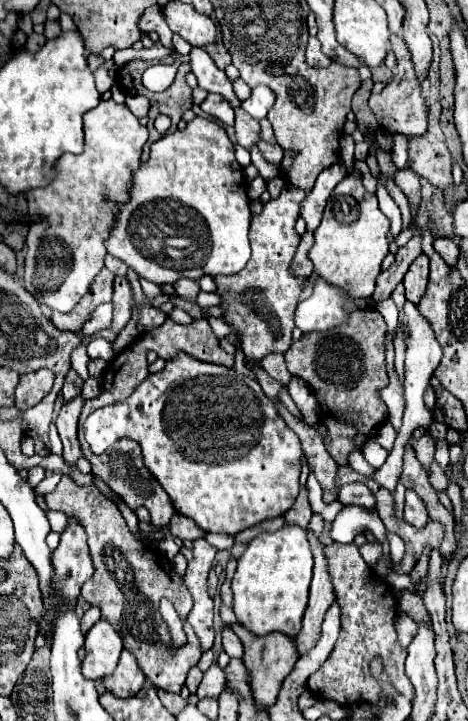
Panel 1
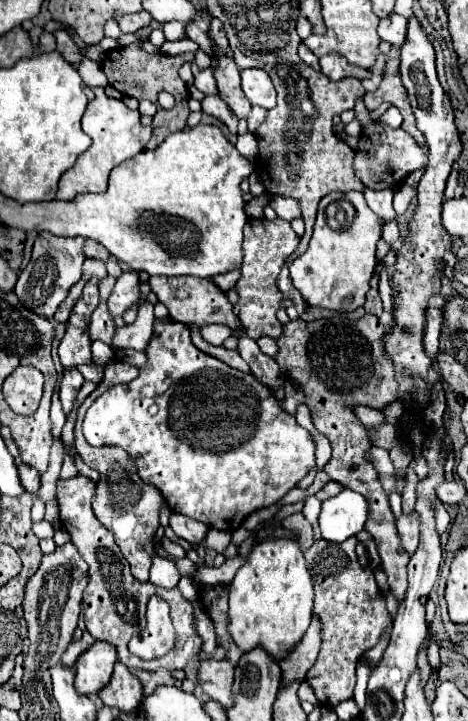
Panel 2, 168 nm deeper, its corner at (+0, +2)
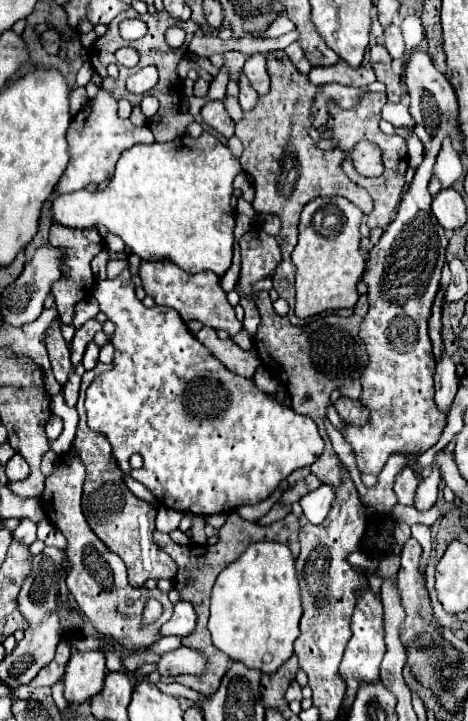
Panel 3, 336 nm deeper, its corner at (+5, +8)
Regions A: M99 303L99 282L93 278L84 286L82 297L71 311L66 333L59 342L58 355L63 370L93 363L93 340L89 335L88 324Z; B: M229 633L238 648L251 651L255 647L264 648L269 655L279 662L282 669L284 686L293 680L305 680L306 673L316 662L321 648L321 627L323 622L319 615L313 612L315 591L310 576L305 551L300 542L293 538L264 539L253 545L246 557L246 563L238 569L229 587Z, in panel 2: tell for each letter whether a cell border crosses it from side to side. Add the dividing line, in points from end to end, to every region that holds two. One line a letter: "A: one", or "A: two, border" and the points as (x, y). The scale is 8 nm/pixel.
A: one
B: two, border (313, 613), (301, 639), (278, 661)

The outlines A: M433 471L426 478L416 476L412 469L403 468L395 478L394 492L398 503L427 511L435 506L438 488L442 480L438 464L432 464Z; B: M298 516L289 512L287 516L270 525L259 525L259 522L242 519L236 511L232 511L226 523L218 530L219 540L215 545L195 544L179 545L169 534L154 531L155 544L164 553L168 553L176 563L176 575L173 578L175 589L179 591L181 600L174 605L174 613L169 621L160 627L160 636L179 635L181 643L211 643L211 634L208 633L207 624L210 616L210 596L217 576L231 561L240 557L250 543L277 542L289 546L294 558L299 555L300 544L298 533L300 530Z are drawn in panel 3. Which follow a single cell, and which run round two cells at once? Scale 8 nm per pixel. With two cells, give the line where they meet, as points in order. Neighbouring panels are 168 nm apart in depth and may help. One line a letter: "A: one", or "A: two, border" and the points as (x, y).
A: two, border (420, 477), (414, 494), (415, 507)
B: two, border (181, 600), (187, 601), (195, 614), (194, 628), (181, 637)

